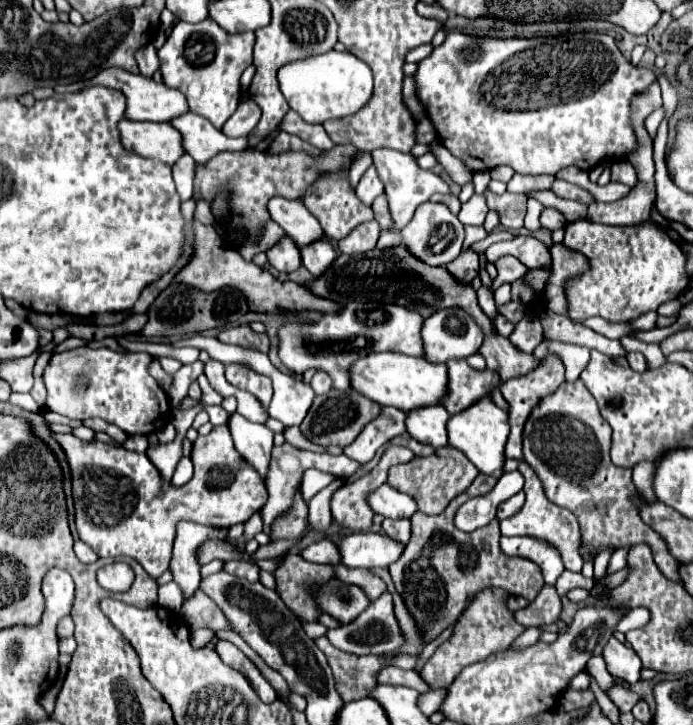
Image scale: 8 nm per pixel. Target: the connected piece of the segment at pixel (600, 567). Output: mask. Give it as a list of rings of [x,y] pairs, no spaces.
[[[608,548],[600,552],[594,560],[594,579],[601,579],[605,576],[609,559],[614,552],[613,548]]]

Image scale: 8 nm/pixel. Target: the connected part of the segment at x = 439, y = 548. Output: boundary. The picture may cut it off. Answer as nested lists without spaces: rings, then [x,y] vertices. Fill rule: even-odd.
[[[479,475],[473,485],[457,495],[441,515],[429,517],[417,511],[411,517],[411,539],[403,555],[389,567],[395,589],[403,595],[411,615],[421,625],[427,641],[433,641],[443,629],[455,623],[459,615],[469,607],[471,599],[479,591],[483,591],[483,587],[503,587],[511,595],[533,601],[539,589],[545,585],[541,569],[533,561],[523,557],[509,557],[501,551],[499,519],[493,519],[491,527],[481,527],[473,533],[457,531],[457,527],[453,525],[453,517],[459,505],[471,497],[487,495],[495,487],[495,483],[495,477]],[[429,565],[433,573],[429,573]]]

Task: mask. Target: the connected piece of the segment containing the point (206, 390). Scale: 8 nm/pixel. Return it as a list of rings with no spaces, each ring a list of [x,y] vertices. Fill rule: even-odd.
[[[199,375],[197,381],[199,381],[199,387],[201,387],[201,391],[203,391],[201,401],[203,401],[205,405],[219,405],[219,403],[223,401],[223,397],[209,385],[209,381],[207,381],[205,375]]]

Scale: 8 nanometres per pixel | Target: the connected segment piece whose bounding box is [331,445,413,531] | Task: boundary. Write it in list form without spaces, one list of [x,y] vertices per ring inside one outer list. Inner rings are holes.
[[[393,445],[393,447],[389,447],[389,449],[383,453],[383,457],[381,457],[381,461],[377,463],[375,471],[371,471],[371,473],[359,477],[359,479],[353,481],[353,483],[343,483],[343,485],[335,491],[335,495],[331,497],[331,515],[333,515],[333,521],[335,521],[341,529],[347,529],[347,531],[367,531],[367,529],[371,529],[375,511],[373,511],[373,509],[369,507],[369,503],[367,503],[367,495],[369,495],[371,491],[379,489],[379,487],[385,483],[385,479],[387,479],[387,469],[389,469],[391,465],[407,463],[411,457],[413,457],[413,451],[409,451],[407,447],[395,447],[395,445]]]

